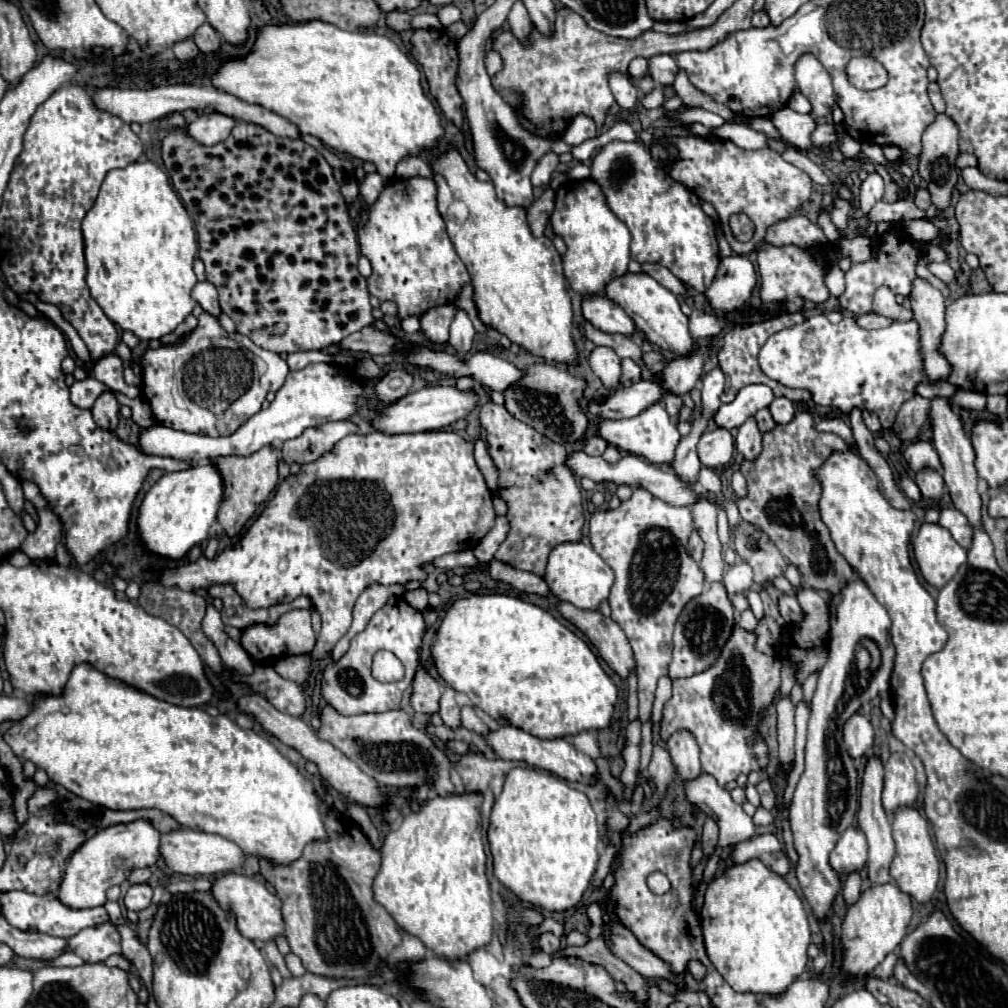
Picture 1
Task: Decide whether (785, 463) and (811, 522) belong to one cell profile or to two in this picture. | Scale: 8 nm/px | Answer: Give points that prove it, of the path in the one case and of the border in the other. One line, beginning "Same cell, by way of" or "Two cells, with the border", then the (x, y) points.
Same cell, by way of (787, 465), (787, 473)

